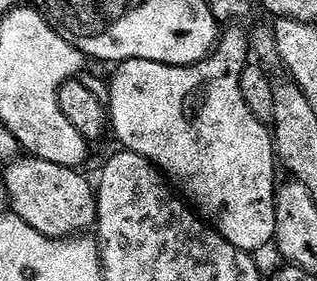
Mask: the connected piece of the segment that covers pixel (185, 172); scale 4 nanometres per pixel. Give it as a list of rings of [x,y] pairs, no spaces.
[[[224,33],[221,41],[218,43],[217,49],[212,53],[211,57],[203,62],[199,62],[196,66],[170,66],[169,64],[161,64],[153,60],[129,60],[128,62],[124,62],[116,69],[119,71],[111,78],[109,126],[113,134],[119,137],[120,143],[118,145],[122,147],[122,149],[131,150],[134,154],[140,154],[142,158],[148,158],[152,166],[166,175],[170,185],[194,207],[199,217],[202,218],[211,229],[216,230],[226,242],[233,244],[238,250],[256,252],[255,250],[263,250],[266,246],[270,247],[275,241],[275,192],[277,189],[279,161],[275,153],[274,135],[272,131],[268,128],[266,123],[257,120],[257,118],[253,116],[241,93],[241,76],[244,75],[244,70],[247,65],[249,65],[250,60],[250,39],[248,37],[242,38],[239,34]]]

